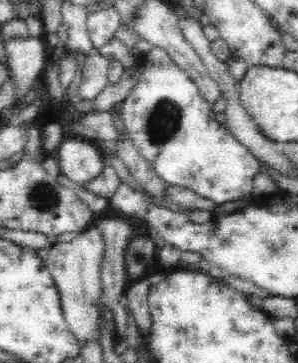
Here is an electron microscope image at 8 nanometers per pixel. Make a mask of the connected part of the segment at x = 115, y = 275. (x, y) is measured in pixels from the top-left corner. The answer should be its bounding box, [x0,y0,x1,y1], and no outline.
[95,214,133,339]

